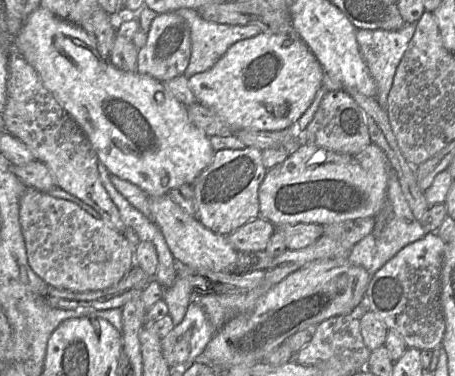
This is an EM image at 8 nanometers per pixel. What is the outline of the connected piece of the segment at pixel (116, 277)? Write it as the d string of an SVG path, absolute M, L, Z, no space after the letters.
M27 187L19 200L19 221L31 269L48 285L73 292L88 292L117 284L135 264L135 251L124 235L97 220L78 205Z

